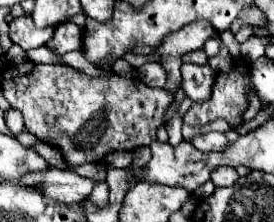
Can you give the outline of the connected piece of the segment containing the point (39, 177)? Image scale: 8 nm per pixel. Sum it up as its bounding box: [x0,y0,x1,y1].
[20,167,96,203]

